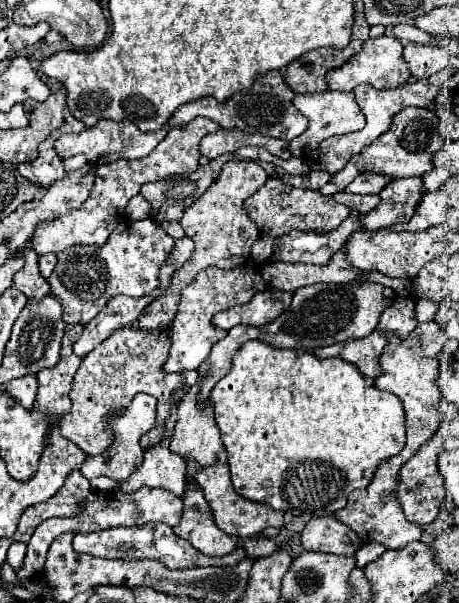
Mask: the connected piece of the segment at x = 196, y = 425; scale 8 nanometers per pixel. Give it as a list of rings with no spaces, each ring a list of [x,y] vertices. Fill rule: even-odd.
[[[198,384],[190,388],[190,394],[186,394],[186,400],[178,404],[178,422],[174,428],[174,434],[170,438],[170,450],[184,458],[184,462],[198,462],[198,472],[206,466],[214,466],[218,462],[218,454],[224,450],[224,444],[220,440],[220,430],[214,422],[212,408],[206,404],[204,408],[198,408]]]

